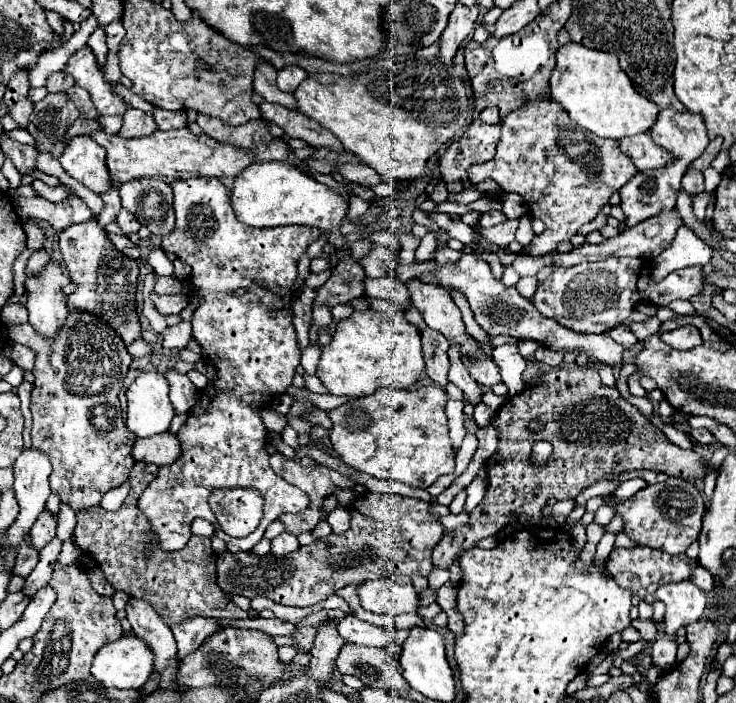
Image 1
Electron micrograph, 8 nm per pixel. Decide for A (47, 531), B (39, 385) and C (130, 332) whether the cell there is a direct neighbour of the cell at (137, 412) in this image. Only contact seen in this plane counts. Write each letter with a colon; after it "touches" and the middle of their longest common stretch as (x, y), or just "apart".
A: apart
B: touches (130, 430)
C: apart

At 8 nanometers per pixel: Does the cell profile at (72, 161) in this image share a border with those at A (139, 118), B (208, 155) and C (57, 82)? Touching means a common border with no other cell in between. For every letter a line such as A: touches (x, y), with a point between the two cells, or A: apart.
A: apart
B: touches (105, 157)
C: apart

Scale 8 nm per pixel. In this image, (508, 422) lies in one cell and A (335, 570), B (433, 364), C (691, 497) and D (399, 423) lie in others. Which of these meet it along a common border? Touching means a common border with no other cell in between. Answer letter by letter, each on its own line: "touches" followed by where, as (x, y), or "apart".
A: touches (432, 552)
B: apart
C: touches (681, 477)
D: apart

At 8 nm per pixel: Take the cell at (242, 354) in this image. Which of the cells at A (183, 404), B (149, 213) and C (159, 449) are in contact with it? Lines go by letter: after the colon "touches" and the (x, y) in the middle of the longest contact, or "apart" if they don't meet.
A: touches (196, 404)
B: touches (173, 208)
C: touches (180, 454)

